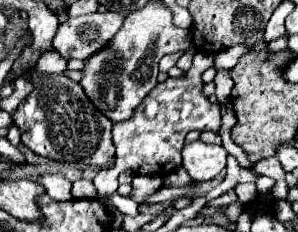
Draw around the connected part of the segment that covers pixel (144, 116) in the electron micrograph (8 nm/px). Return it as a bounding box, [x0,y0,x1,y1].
[93,53,221,196]

